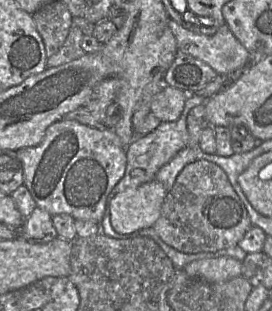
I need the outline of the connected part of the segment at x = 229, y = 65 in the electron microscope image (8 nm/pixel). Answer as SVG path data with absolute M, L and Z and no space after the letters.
M170 18L168 25L176 39L177 51L203 61L217 74L247 67L253 61L252 55L226 24L212 36L195 34Z

